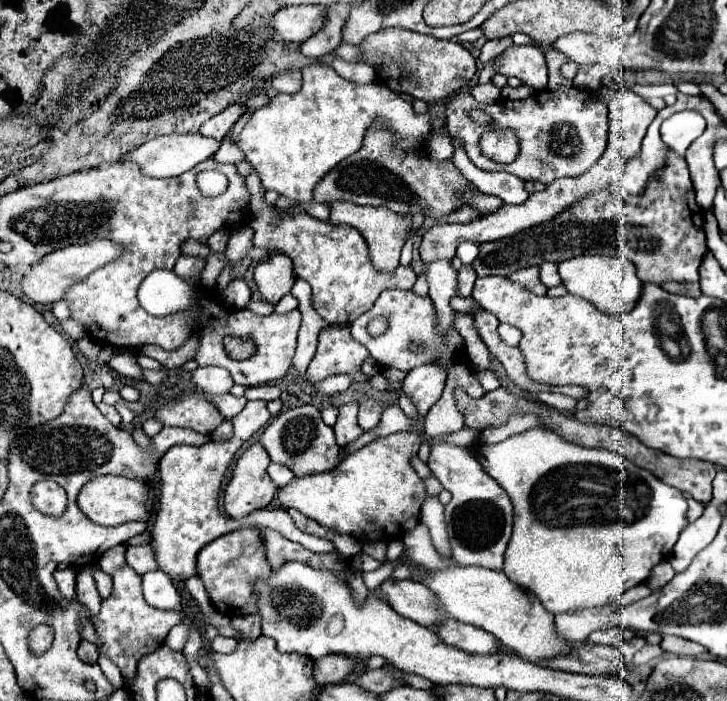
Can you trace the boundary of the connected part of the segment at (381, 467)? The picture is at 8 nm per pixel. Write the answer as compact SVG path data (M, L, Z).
M396 432L386 438L372 440L364 448L360 448L354 454L348 454L334 470L310 474L304 478L294 478L288 482L288 486L278 488L276 498L280 498L282 508L296 508L308 518L314 518L318 524L328 526L336 530L338 534L350 534L360 538L362 542L368 540L402 540L402 534L406 534L410 528L414 528L420 520L420 506L426 498L426 488L422 478L414 472L410 466L410 458L418 454L418 448L425 437L414 434L414 432Z

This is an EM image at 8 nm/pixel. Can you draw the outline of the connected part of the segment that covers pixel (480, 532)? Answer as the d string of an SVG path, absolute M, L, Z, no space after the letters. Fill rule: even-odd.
M436 444L430 448L428 468L432 474L442 482L446 490L452 492L452 500L446 504L446 532L452 546L452 558L460 566L484 566L492 570L504 568L504 550L510 540L512 532L512 502L508 500L508 494L500 488L500 484L490 478L480 462L470 454L470 450L454 446L454 444Z

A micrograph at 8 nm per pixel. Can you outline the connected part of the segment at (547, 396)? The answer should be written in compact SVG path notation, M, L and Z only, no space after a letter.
M540 392L540 394L536 394L536 398L542 402L542 404L546 404L546 406L550 406L550 408L556 408L556 410L560 410L560 412L576 412L576 400L574 398L568 398L568 396L562 396L562 394L550 394L550 392Z

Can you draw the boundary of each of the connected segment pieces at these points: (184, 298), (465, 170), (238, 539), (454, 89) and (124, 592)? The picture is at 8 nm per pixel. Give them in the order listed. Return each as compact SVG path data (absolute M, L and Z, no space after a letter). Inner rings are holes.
M154 270L140 284L140 290L138 290L140 306L152 316L168 316L168 314L174 314L178 310L184 310L194 298L194 284L198 280L200 280L200 276L182 278L182 276L178 276L178 274L170 272L170 270Z
M452 138L452 146L454 146L454 154L452 154L454 166L480 192L494 194L494 196L502 198L504 204L522 204L528 198L528 192L524 190L524 186L518 184L518 182L522 182L520 178L506 174L506 172L484 172L470 162L470 158L466 156L466 150L460 146L458 138Z
M242 528L230 534L224 534L218 540L212 540L196 556L196 572L198 572L198 578L204 582L214 608L220 614L234 618L234 616L258 612L258 606L256 606L258 598L254 592L254 584L258 580L268 578L270 574L260 532L256 528Z
M388 28L370 34L358 48L362 52L362 62L370 64L388 88L426 100L428 104L458 94L476 76L476 60L460 42L438 40L404 28Z
M122 568L114 574L114 590L108 600L102 600L100 614L94 618L94 630L102 652L120 668L124 682L130 682L136 676L136 666L144 654L160 648L170 628L182 622L182 612L176 610L156 610L148 606L142 594L140 576L130 568Z

